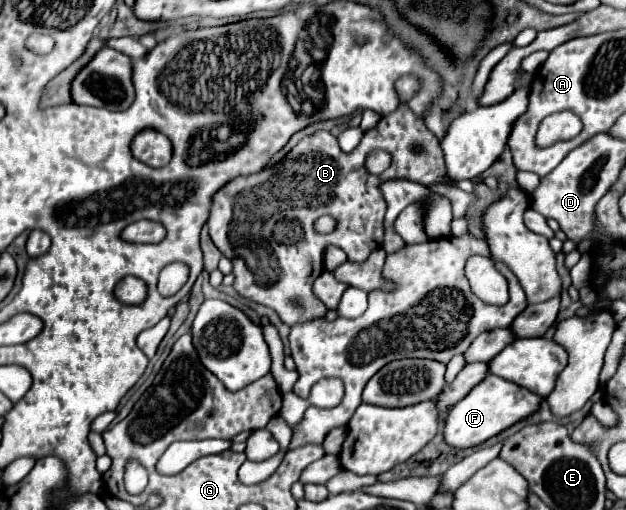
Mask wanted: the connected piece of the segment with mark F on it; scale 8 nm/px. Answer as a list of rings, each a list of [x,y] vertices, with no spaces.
[[[488,374],[468,396],[464,396],[452,408],[448,420],[444,422],[444,438],[454,448],[478,446],[478,444],[498,436],[506,428],[514,426],[516,422],[536,414],[544,400],[546,398],[540,394],[524,390],[522,386],[512,386],[512,382],[506,382],[504,378],[496,378],[494,374]]]

